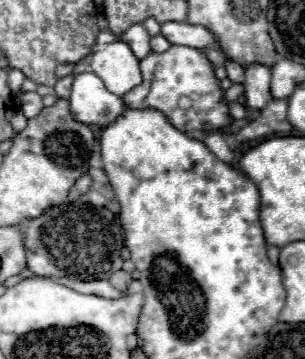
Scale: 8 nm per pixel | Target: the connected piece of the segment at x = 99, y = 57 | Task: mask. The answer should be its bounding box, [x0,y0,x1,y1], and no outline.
[90,40,142,96]

